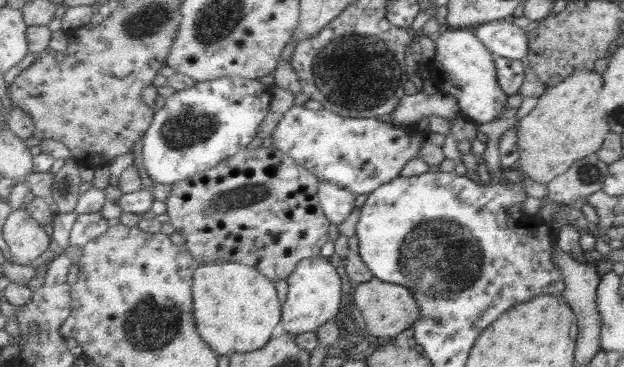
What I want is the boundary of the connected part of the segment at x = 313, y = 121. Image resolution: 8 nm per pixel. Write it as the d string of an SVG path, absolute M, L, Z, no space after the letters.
M295 105L283 117L273 137L275 146L317 173L322 181L368 196L399 178L406 164L420 156L429 139L428 134L414 126L400 127L376 117L341 116L329 109L315 110L303 105Z

